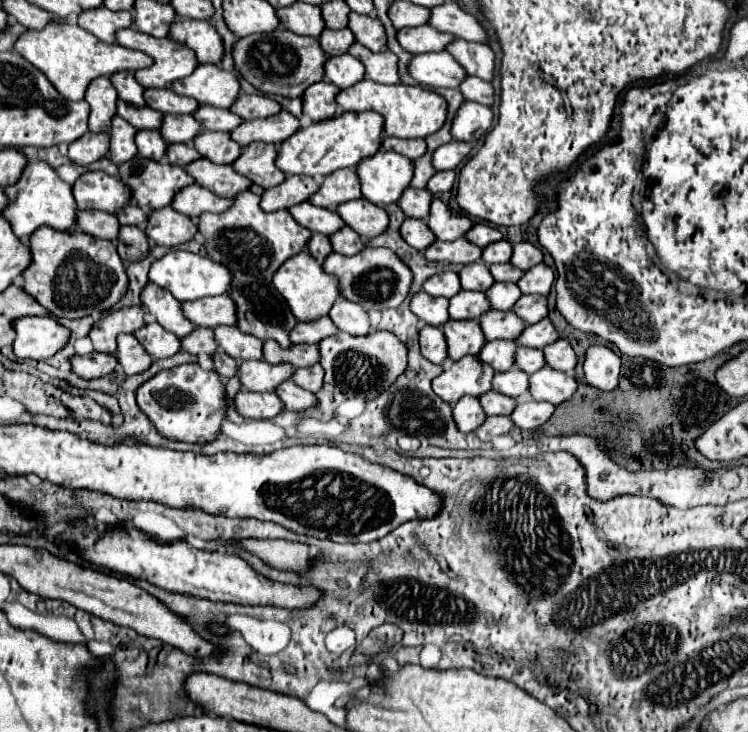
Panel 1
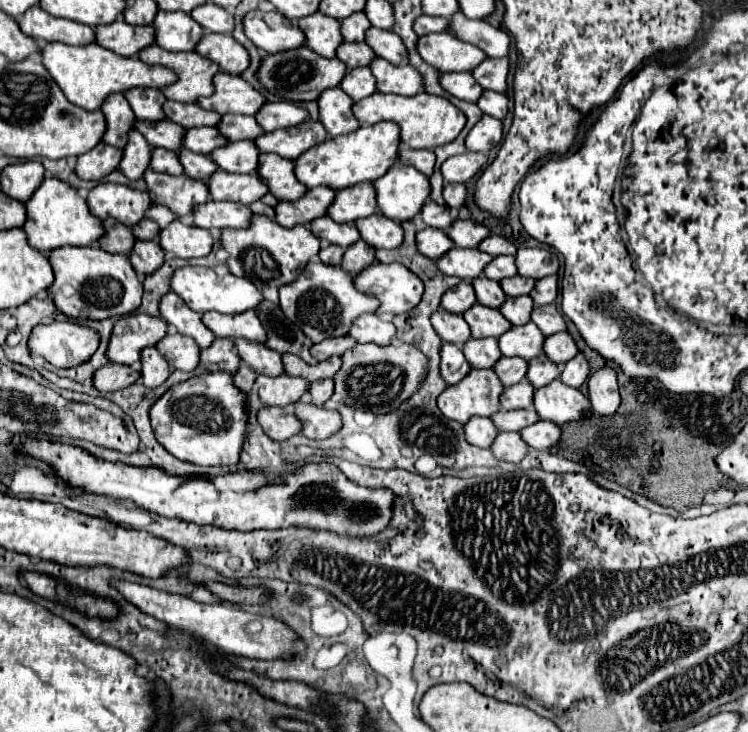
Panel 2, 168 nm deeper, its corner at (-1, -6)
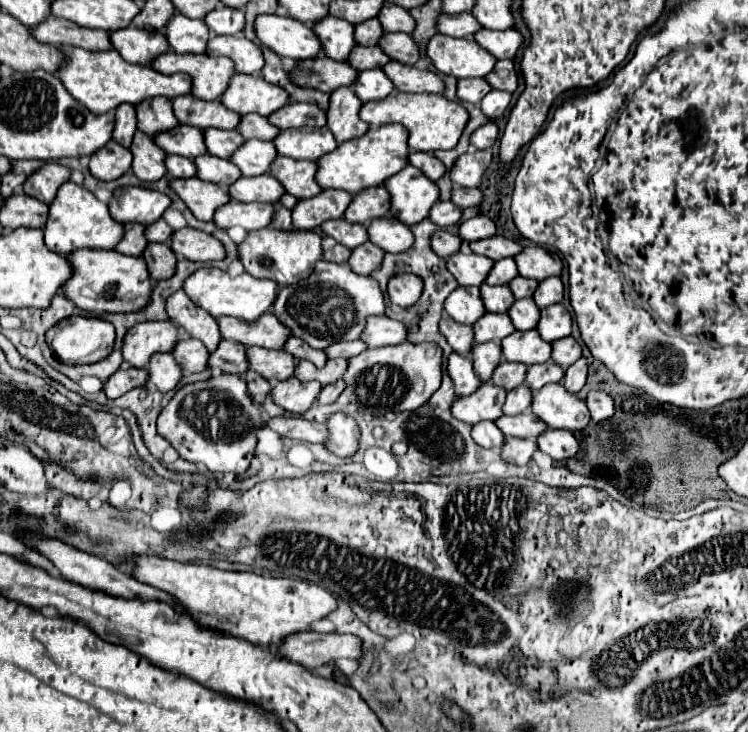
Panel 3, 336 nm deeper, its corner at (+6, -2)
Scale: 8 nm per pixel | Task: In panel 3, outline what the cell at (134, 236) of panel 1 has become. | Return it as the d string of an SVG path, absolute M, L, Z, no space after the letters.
M149 242L147 248L143 250L141 258L145 260L147 270L149 270L149 276L153 280L169 278L171 276L171 270L175 270L175 262L177 262L177 258L171 252L171 248L167 246L167 242L163 242L163 244Z

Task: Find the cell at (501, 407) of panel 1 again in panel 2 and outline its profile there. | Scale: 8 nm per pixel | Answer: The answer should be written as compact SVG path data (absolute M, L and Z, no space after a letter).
M500 410L492 416L492 420L500 432L520 432L540 418L536 410Z

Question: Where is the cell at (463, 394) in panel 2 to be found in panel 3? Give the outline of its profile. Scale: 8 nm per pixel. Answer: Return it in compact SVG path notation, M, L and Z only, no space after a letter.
M481 382L481 386L469 396L455 396L451 402L451 414L467 424L475 424L481 420L499 418L501 406L505 402L505 390L491 382Z

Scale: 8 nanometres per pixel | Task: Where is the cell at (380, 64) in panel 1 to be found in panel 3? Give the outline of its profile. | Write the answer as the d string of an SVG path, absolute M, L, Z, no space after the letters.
M387 62L381 68L387 78L391 78L393 86L397 92L431 92L431 94L441 94L443 82L437 74L429 70L419 70L415 66L407 66L401 62Z

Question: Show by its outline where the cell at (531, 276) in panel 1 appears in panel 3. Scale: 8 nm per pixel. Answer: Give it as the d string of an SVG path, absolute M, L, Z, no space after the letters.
M549 276L543 282L539 282L539 288L533 294L533 300L539 308L561 302L563 300L563 284L559 276Z

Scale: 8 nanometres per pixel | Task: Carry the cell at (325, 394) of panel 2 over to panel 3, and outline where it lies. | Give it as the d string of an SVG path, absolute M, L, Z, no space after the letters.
M337 380L337 382L333 382L333 384L327 384L327 386L321 388L317 402L319 402L319 404L331 404L331 402L335 402L335 398L337 398L341 392L343 392L343 380Z

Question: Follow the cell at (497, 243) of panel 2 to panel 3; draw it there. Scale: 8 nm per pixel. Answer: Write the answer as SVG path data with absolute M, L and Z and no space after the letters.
M495 234L495 236L491 236L491 238L475 240L475 242L471 242L469 246L471 246L471 250L473 250L475 254L483 254L483 256L487 256L487 258L491 258L491 260L515 256L515 254L519 254L519 250L521 250L521 246L519 246L517 242L513 242L513 240L505 238L505 236L499 236L499 234Z

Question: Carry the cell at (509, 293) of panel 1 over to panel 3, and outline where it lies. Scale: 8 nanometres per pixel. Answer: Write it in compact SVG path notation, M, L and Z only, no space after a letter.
M533 298L515 300L507 314L509 314L509 318L517 330L531 330L539 322L539 308L535 306Z

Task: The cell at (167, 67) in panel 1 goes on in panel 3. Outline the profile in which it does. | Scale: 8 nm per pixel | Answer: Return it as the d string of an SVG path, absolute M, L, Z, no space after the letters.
M173 50L159 54L151 66L161 74L189 74L193 84L191 96L201 100L217 100L235 72L229 58L213 58L207 54L177 54Z

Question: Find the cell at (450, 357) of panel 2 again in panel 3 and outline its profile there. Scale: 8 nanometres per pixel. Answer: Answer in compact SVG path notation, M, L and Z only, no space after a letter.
M455 352L449 354L447 372L449 372L449 378L455 384L455 392L457 394L471 394L471 390L475 390L475 386L479 386L479 382L481 382L473 374L471 358L463 356L463 354L455 354Z

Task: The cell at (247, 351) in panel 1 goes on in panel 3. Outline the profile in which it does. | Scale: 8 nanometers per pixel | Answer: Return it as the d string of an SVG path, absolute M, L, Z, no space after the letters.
M247 346L245 352L247 352L249 368L253 368L263 378L285 380L285 378L293 376L295 358L291 354L287 354L285 350L267 350L267 348Z

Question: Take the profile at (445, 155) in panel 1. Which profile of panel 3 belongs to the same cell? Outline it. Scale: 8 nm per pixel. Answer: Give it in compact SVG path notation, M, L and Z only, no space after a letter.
M469 150L455 160L455 164L447 170L447 176L457 186L477 188L481 184L483 170L489 166L491 158L491 150Z

